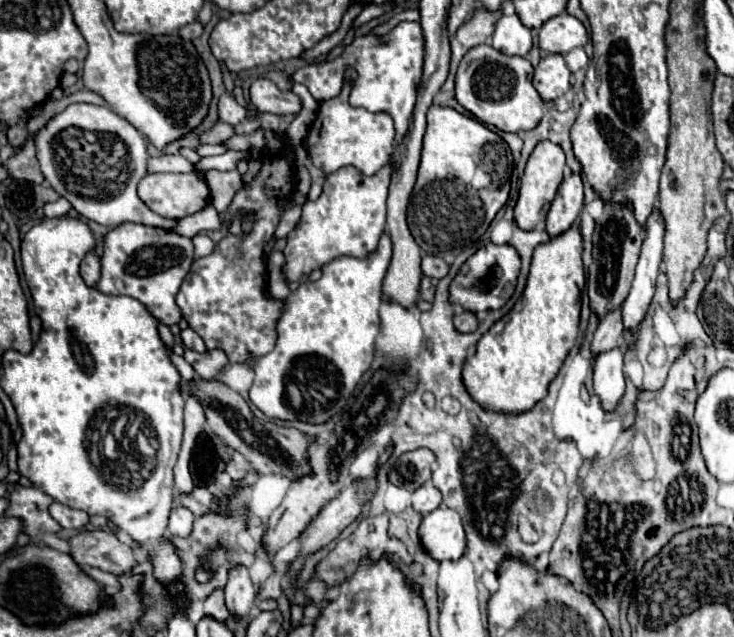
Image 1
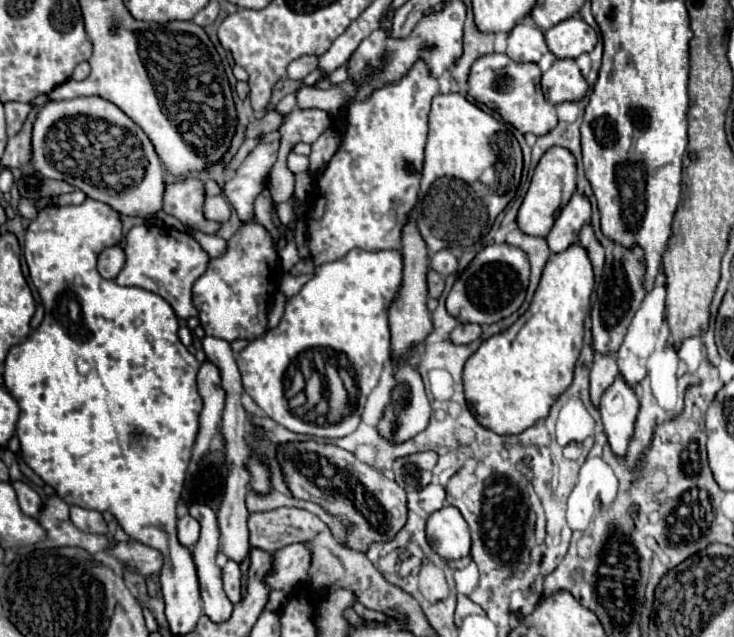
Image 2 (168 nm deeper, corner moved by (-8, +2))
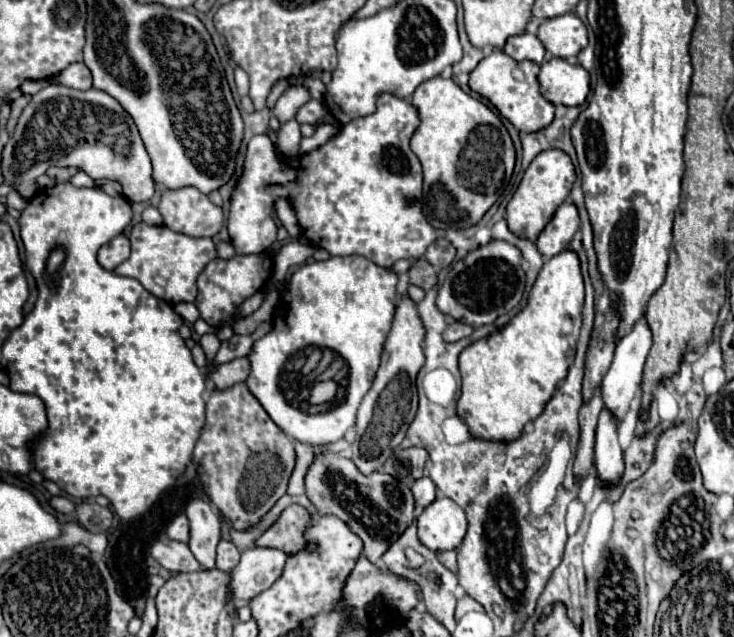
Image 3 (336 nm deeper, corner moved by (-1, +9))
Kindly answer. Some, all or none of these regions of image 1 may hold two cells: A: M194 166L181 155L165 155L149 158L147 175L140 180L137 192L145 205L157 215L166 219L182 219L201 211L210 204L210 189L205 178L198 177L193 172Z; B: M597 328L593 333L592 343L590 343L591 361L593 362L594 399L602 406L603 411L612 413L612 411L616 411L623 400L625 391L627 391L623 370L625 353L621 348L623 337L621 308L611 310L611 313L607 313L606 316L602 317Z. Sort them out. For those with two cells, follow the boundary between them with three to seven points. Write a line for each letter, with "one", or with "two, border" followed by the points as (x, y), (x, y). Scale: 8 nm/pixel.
A: two, border (192, 172), (161, 171), (147, 174)
B: two, border (620, 348), (615, 346), (605, 352), (601, 352), (593, 361)

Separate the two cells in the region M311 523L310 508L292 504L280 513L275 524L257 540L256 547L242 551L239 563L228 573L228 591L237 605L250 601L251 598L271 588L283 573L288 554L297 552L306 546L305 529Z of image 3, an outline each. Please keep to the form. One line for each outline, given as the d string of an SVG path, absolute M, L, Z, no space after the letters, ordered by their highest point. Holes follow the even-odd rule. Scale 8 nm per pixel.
M292 504L257 540L256 546L292 554L306 546L305 529L311 523L310 508Z
M267 547L242 551L239 563L228 573L228 591L237 605L271 588L283 573L287 553Z

